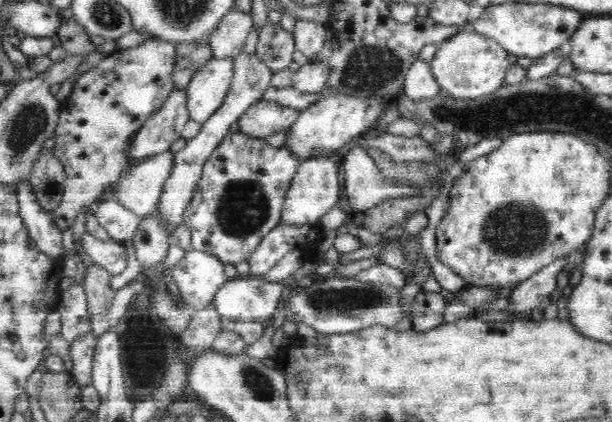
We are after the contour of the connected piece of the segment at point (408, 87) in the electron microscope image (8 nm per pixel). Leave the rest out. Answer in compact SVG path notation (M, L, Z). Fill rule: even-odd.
M417 59L403 76L404 95L415 100L433 98L442 93L432 66L426 60Z

